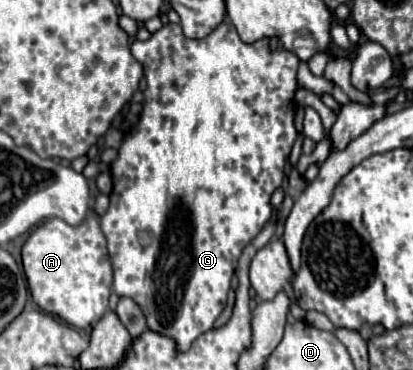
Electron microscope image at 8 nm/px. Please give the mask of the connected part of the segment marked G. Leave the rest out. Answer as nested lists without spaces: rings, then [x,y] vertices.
[[[222,22],[214,32],[210,32],[202,40],[186,38],[180,24],[164,24],[158,32],[154,32],[146,42],[134,40],[132,56],[142,64],[144,78],[146,78],[146,90],[144,90],[144,110],[140,114],[140,122],[124,136],[124,142],[118,150],[118,158],[110,164],[110,174],[114,188],[110,192],[110,208],[100,218],[100,228],[108,240],[108,254],[114,268],[114,292],[118,296],[128,296],[140,304],[140,308],[146,314],[148,328],[154,332],[162,332],[166,336],[172,336],[178,344],[178,350],[188,350],[190,344],[204,332],[208,332],[216,318],[226,308],[226,296],[230,290],[230,280],[236,270],[236,262],[244,250],[246,244],[250,244],[252,238],[264,228],[264,224],[272,218],[272,204],[270,196],[276,188],[282,186],[284,180],[284,166],[286,158],[290,156],[290,150],[296,140],[296,128],[294,128],[294,92],[298,88],[296,72],[298,72],[298,56],[294,52],[276,48],[270,50],[270,40],[260,38],[254,44],[246,44],[240,40],[236,28],[230,22]]]

